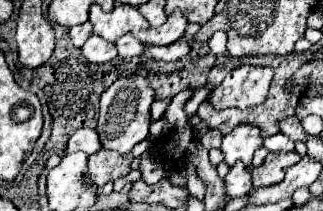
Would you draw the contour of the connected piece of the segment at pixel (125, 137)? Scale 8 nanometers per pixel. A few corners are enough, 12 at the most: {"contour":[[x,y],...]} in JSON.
{"contour":[[117,79],[101,95],[101,145],[129,153],[149,135],[155,91]]}

